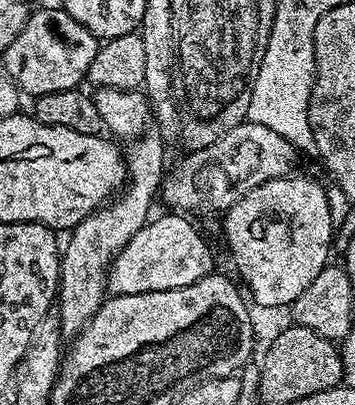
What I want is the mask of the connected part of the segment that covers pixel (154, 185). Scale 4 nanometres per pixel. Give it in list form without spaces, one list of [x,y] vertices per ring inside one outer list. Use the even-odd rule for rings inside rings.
[[[156,128],[147,129],[141,136],[135,137],[124,152],[126,183],[119,196],[101,205],[71,229],[60,259],[60,282],[56,295],[57,307],[60,306],[61,337],[75,338],[88,325],[107,297],[107,270],[112,260],[148,223],[152,200],[155,201],[166,174],[162,139],[163,135]]]

